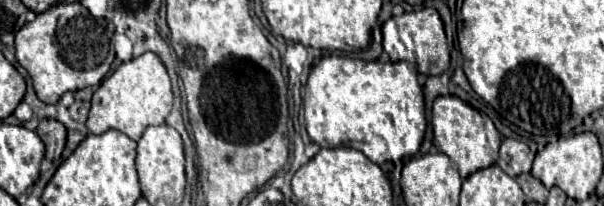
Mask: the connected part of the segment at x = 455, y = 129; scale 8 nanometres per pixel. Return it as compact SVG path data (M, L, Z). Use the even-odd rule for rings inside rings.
M439 96L432 106L431 124L433 127L433 143L439 152L449 156L451 162L457 164L461 178L487 168L497 162L501 134L489 116L477 112L467 102L457 96Z

